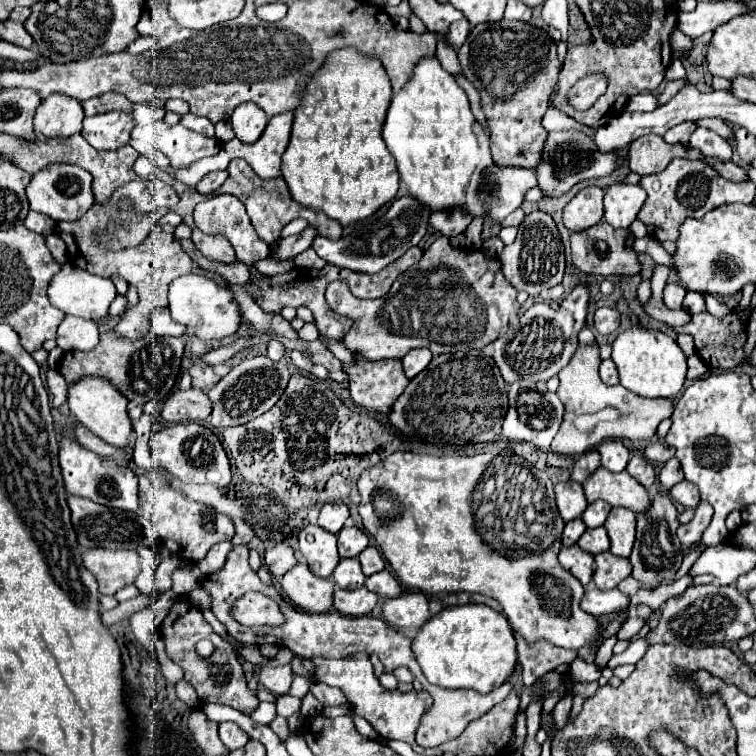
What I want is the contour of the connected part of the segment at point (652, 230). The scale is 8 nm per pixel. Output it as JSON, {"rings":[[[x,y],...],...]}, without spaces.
{"rings":[[[673,159],[661,173],[647,175],[641,179],[641,187],[647,191],[647,201],[639,211],[639,219],[645,223],[649,235],[659,241],[675,241],[679,237],[679,225],[687,217],[701,219],[707,211],[727,203],[753,203],[755,183],[743,181],[733,183],[723,179],[705,161]]]}

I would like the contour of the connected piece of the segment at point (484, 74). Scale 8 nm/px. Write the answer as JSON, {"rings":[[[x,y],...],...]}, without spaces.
{"rings":[[[501,19],[495,23],[481,23],[471,29],[457,57],[463,75],[481,93],[481,105],[491,129],[491,157],[495,163],[499,163],[499,167],[535,167],[547,139],[541,117],[549,107],[549,95],[561,71],[553,37],[525,21]]]}

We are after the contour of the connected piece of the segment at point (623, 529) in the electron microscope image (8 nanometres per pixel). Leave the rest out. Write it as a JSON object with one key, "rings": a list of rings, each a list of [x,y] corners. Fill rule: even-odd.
{"rings":[[[613,509],[603,525],[611,539],[611,553],[629,557],[635,541],[635,513],[627,509]]]}

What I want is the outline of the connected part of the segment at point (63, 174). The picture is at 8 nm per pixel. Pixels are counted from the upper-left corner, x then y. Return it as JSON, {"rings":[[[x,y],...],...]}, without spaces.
{"rings":[[[55,163],[33,175],[31,183],[27,185],[27,199],[33,211],[49,215],[53,221],[77,221],[93,205],[91,181],[93,177],[85,169],[77,165]]]}

